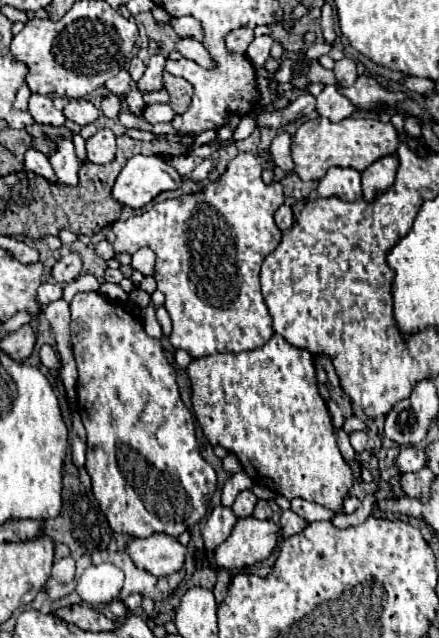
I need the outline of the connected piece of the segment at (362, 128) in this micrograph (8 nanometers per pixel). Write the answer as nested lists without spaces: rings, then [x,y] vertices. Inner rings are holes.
[[[318,116],[314,120],[304,122],[292,138],[294,172],[302,180],[320,180],[332,166],[354,168],[358,172],[364,172],[376,160],[396,154],[398,144],[400,134],[390,122],[384,124],[378,118],[344,118],[342,122],[334,124]]]

